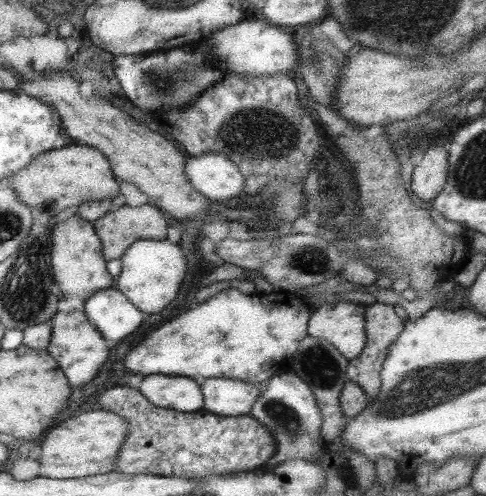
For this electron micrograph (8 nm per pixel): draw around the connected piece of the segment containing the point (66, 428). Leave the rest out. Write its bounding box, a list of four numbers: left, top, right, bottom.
[38,410,127,479]

